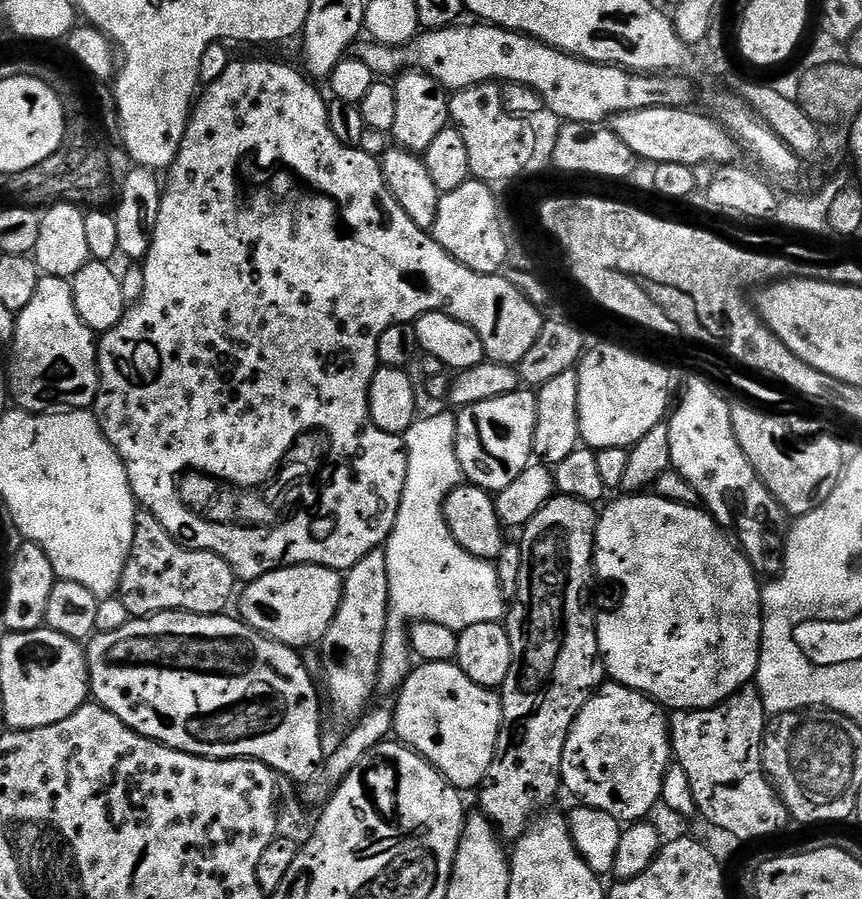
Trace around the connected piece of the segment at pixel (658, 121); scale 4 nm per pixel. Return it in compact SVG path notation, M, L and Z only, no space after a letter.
M687 107L682 108L647 108L646 110L634 110L633 112L620 112L611 117L610 127L613 132L630 146L630 150L641 161L652 160L653 165L658 164L682 164L686 168L695 168L698 164L711 164L713 166L723 166L731 164L737 159L738 145L731 136L728 135L724 125L717 122L711 115L703 116L700 112L688 112Z

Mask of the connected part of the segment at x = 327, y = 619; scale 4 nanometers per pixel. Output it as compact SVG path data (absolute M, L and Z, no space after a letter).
M293 564L266 573L245 588L248 589L244 593L241 591L238 596L239 619L279 644L305 650L311 644L312 647L319 645L326 630L330 630L330 622L334 622L334 614L338 614L338 606L342 602L344 576L335 568Z

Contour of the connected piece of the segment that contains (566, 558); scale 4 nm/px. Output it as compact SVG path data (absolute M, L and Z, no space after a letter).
M556 494L519 533L521 574L518 578L518 594L506 612L506 627L516 665L510 674L506 674L504 687L498 692L502 710L500 737L490 770L478 789L479 811L508 842L519 840L534 817L551 805L548 803L555 798L556 791L561 791L562 750L566 746L570 726L574 726L574 718L606 676L596 633L598 616L592 613L597 519L597 509L591 503Z

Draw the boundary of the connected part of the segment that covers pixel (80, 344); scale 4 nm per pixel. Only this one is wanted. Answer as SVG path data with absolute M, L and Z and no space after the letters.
M41 275L38 282L38 290L34 290L34 298L30 298L30 306L26 306L16 317L16 332L12 336L10 349L12 357L8 360L8 388L16 399L15 407L26 412L51 412L60 410L88 410L95 405L96 395L100 389L100 371L96 365L96 349L98 347L97 337L88 329L86 322L78 318L78 310L74 310L74 298L72 297L72 286L69 281L53 276Z

